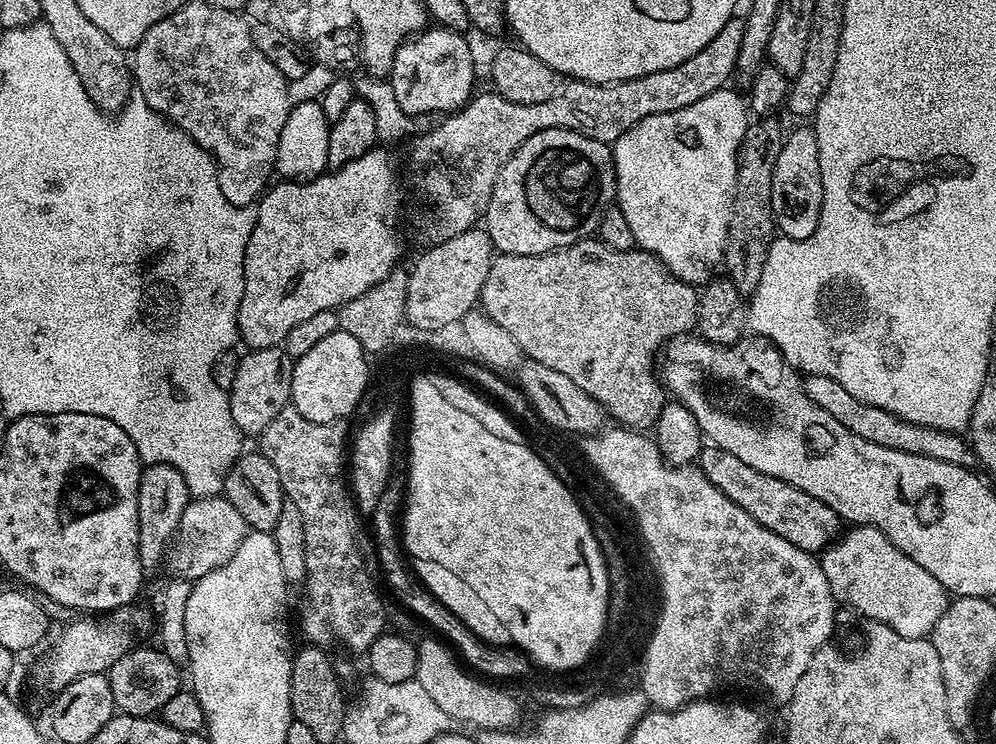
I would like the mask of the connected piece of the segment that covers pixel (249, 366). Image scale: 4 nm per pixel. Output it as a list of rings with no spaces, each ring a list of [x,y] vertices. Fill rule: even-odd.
[[[280,346],[253,348],[239,357],[233,386],[228,392],[228,401],[230,414],[234,414],[234,426],[238,426],[238,430],[245,437],[259,437],[266,430],[266,426],[270,426],[270,422],[278,418],[281,410],[289,407],[292,398],[293,363]]]

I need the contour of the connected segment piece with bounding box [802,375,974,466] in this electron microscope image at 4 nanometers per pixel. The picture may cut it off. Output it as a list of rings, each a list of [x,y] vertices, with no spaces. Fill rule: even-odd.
[[[805,375],[802,383],[806,398],[810,398],[810,402],[814,402],[814,406],[822,406],[822,410],[826,410],[826,414],[830,414],[830,418],[842,422],[842,426],[846,426],[846,430],[850,430],[850,434],[858,434],[858,438],[866,438],[866,442],[874,442],[878,446],[886,446],[890,450],[902,450],[906,454],[922,454],[926,458],[938,458],[938,462],[954,462],[965,466],[973,463],[974,456],[970,451],[969,441],[955,431],[943,432],[937,428],[927,428],[921,424],[903,420],[892,412],[870,406],[866,402],[854,398],[850,394],[850,390],[846,390],[846,386],[834,382],[834,378]]]

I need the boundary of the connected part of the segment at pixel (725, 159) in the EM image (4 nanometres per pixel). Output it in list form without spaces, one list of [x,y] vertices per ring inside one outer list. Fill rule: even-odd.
[[[731,87],[719,88],[714,94],[706,94],[694,106],[686,106],[682,110],[674,110],[670,114],[650,114],[650,118],[642,118],[638,126],[630,126],[622,138],[618,138],[615,144],[611,145],[612,161],[614,162],[614,174],[616,175],[616,198],[615,203],[622,210],[626,217],[626,223],[630,231],[634,233],[636,248],[657,256],[671,272],[682,282],[693,286],[703,286],[713,279],[712,272],[724,259],[724,247],[726,246],[727,226],[730,224],[731,207],[734,206],[735,182],[736,182],[736,152],[739,150],[743,135],[750,123],[750,112],[746,107],[746,100],[743,95],[731,92]]]

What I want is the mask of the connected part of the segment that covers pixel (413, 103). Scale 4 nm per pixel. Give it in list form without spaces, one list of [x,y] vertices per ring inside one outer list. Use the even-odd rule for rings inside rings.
[[[428,26],[408,37],[394,54],[394,62],[390,73],[390,83],[394,94],[398,97],[398,106],[409,118],[424,116],[427,112],[444,112],[440,114],[455,114],[472,99],[474,89],[472,83],[476,80],[476,64],[472,61],[472,48],[468,45],[464,32],[455,32],[453,28],[443,26]]]

